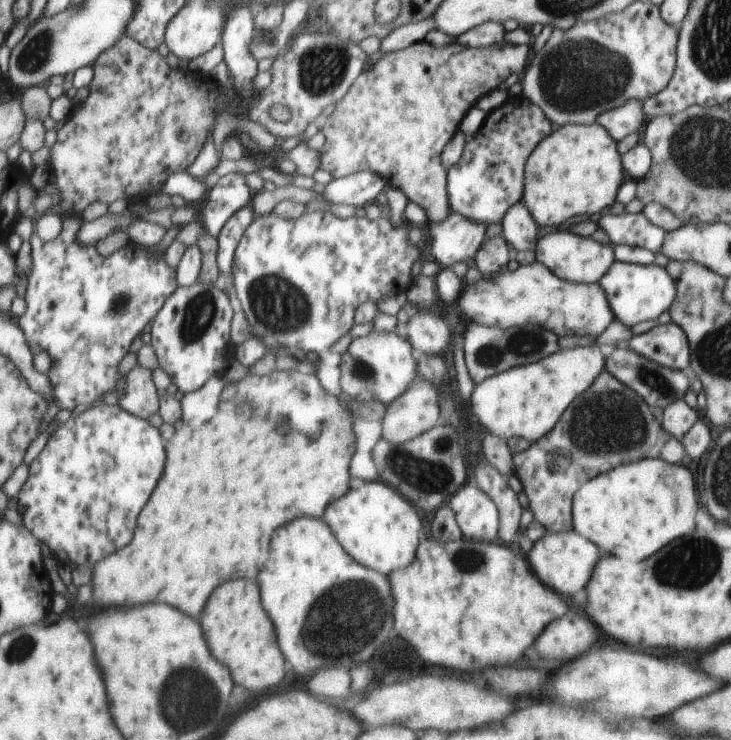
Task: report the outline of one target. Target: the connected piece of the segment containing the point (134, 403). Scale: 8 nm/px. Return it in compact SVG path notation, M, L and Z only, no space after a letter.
M136 365L125 377L118 404L125 410L147 419L157 412L157 392L151 382L151 370Z

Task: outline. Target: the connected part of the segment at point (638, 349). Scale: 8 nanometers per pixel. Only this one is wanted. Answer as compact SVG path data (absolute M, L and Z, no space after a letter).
M677 324L655 325L639 335L633 335L625 345L631 352L673 370L688 369L687 337Z

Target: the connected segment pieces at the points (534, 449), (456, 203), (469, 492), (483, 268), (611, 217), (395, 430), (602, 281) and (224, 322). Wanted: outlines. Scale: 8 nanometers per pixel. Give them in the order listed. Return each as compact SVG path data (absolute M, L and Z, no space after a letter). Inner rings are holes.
M605 370L597 374L591 386L561 412L555 424L557 426L553 426L545 437L530 443L527 449L511 456L514 474L527 497L533 519L541 523L549 533L573 530L571 510L574 494L591 478L605 474L616 466L646 458L664 459L668 463L679 465L685 453L681 441L663 430L662 426L653 420L646 401Z
M521 94L509 96L497 108L487 112L479 130L471 140L465 142L459 160L449 170L446 170L446 191L451 212L461 214L469 222L485 224L485 226L501 222L503 214L506 214L507 210L515 205L515 202L521 200L524 189L523 169L526 160L537 143L543 140L549 132L551 132L551 128L549 128L547 118L543 116L541 108L535 106L530 99Z
M467 482L461 485L447 505L464 538L490 543L497 536L497 510L481 489Z
M502 236L484 237L472 259L473 265L483 276L497 273L509 261L509 250Z
M640 208L635 212L627 214L624 210L621 213L600 215L598 226L605 230L610 244L623 244L645 248L654 255L661 252L663 236L665 231L658 226L647 222L641 214Z
M415 378L415 386L407 388L405 393L395 398L385 408L385 414L381 418L380 438L391 442L391 444L401 444L401 442L417 437L418 434L426 433L427 430L435 426L439 414L442 413L442 404L443 396L431 382L427 382L425 378ZM439 398L441 398L441 404L437 408Z
M614 261L606 274L599 278L597 286L606 294L607 304L614 314L614 319L624 326L634 326L645 320L655 320L661 312L674 305L674 279L667 274L665 267L651 263L639 265Z
M198 279L186 287L176 287L161 305L150 322L151 350L155 353L157 364L170 378L170 383L183 393L201 388L205 381L217 372L225 370L229 358L229 324L231 324L231 306L227 296L212 284Z

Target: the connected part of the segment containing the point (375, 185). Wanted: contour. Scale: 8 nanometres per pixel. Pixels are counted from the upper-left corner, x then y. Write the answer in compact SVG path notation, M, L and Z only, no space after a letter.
M369 170L356 171L349 176L332 179L325 185L323 198L332 204L349 204L359 208L363 204L375 202L377 194L386 184Z

